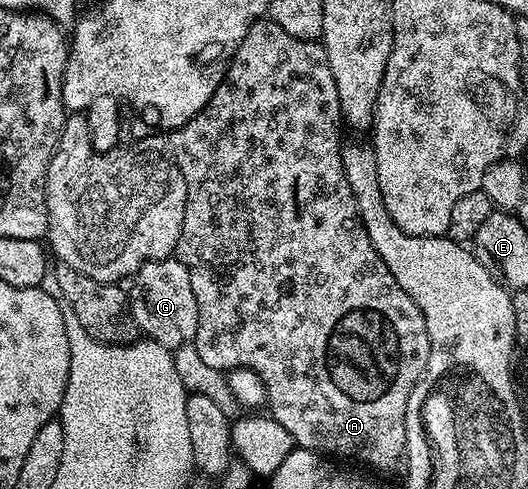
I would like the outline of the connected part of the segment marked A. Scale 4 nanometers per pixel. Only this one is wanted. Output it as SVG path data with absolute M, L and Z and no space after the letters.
M267 16L252 24L249 32L245 32L239 47L226 63L225 76L221 80L221 84L213 92L211 99L205 104L205 108L201 112L197 112L197 116L193 116L193 120L189 120L178 130L170 131L169 134L171 154L175 157L177 168L181 168L181 176L185 176L185 188L187 189L187 203L185 204L183 227L179 233L177 258L188 269L189 278L192 280L193 293L197 300L197 312L199 313L199 327L197 328L193 345L206 364L224 372L233 369L252 369L253 372L257 373L261 380L264 381L267 389L266 405L269 409L271 408L269 410L270 417L275 418L277 424L281 424L281 428L285 428L285 432L289 432L293 436L296 447L313 450L324 456L340 454L343 458L360 458L365 465L372 466L375 470L395 470L398 466L400 469L404 465L407 456L405 408L409 404L409 396L413 392L413 388L418 384L420 376L427 368L431 341L429 340L429 332L425 328L425 316L421 316L421 308L417 308L417 304L413 304L413 300L405 292L405 288L401 288L401 284L397 284L397 280L393 280L392 273L385 266L385 261L381 260L381 256L374 251L373 245L370 244L369 236L366 235L365 228L362 226L361 216L358 215L353 192L350 191L349 183L345 178L345 169L342 168L339 126L341 127L341 115L339 113L339 101L337 100L337 86L333 80L333 72L329 68L329 60L327 59L327 53L323 50L322 41L289 36L289 32L285 32L285 28L281 28L281 24L271 21L270 17Z

